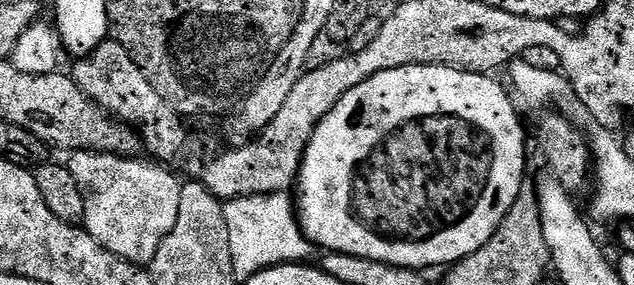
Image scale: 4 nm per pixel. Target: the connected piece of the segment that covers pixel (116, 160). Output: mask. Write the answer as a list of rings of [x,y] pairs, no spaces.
[[[72,152],[69,156],[69,167],[73,178],[77,178],[77,186],[85,198],[83,224],[87,233],[105,250],[125,258],[130,264],[147,266],[157,254],[169,230],[177,226],[177,210],[181,210],[183,184],[167,169],[170,167],[150,159],[139,159],[116,156],[114,152]]]

